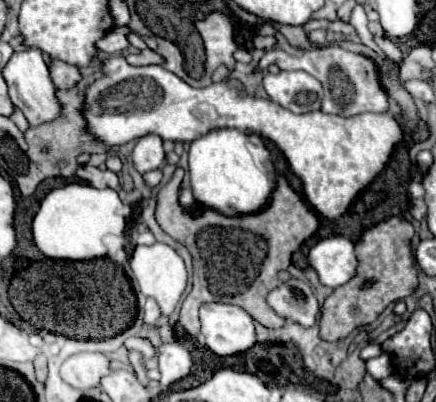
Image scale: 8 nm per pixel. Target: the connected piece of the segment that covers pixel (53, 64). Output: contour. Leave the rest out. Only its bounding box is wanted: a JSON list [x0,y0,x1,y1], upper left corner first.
[49,59,81,89]

